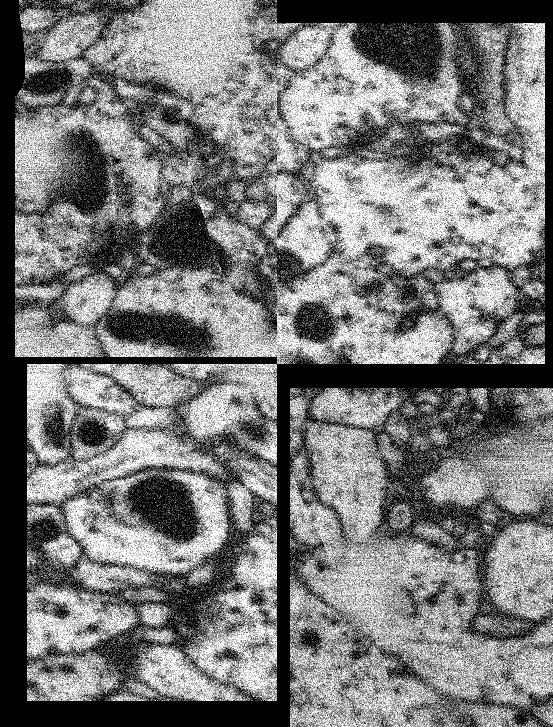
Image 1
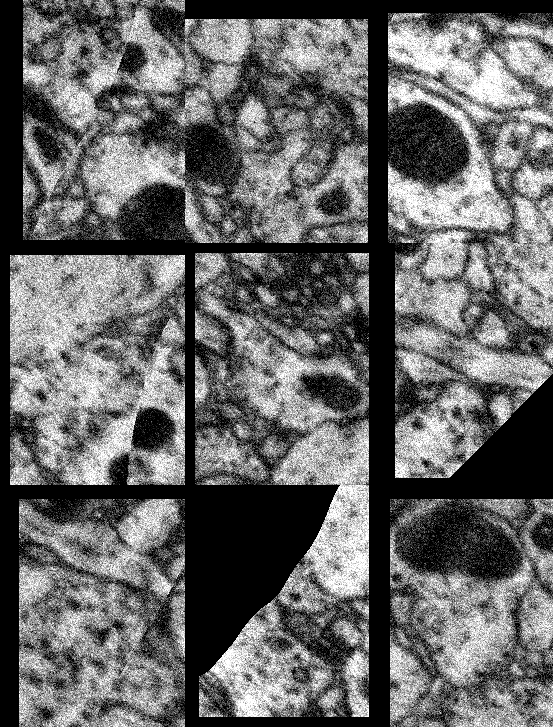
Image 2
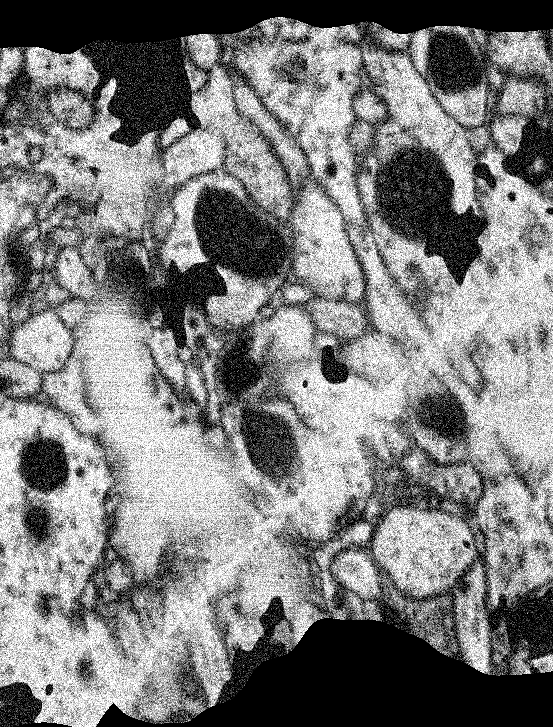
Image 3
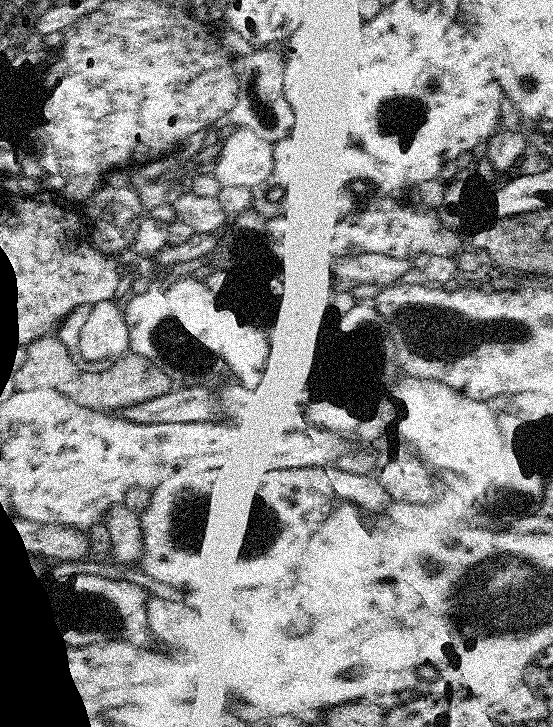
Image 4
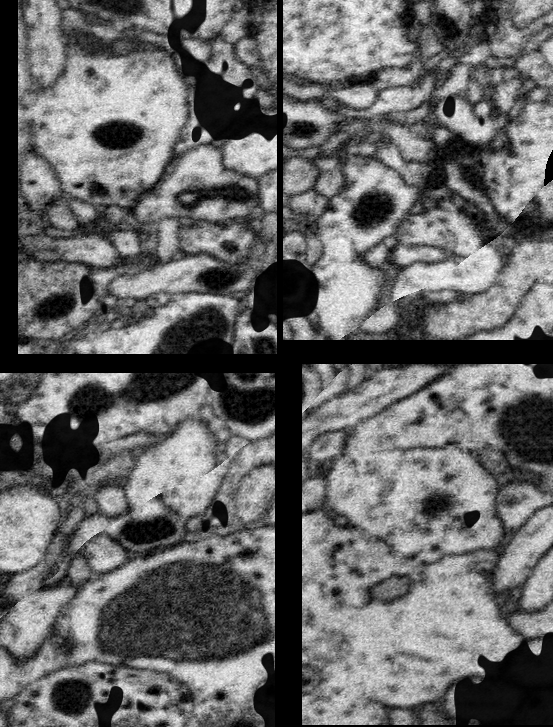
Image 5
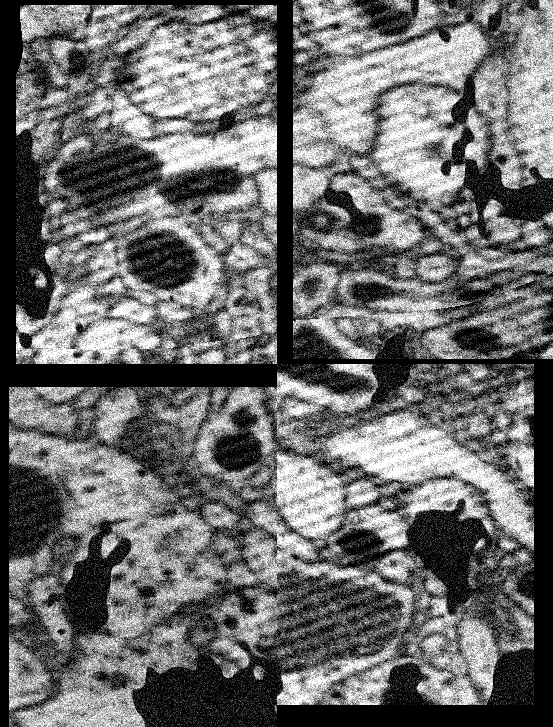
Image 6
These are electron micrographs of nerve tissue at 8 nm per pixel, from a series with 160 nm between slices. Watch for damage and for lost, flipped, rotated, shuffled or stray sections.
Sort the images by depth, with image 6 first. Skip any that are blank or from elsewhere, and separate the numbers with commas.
6, 5, 4, 3, 2, 1

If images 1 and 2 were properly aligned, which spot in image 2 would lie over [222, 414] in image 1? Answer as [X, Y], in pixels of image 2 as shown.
[450, 31]

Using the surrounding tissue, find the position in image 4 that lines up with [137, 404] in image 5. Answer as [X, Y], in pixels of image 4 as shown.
[467, 357]

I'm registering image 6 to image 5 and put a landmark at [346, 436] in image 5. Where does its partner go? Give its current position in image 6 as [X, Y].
[203, 510]

